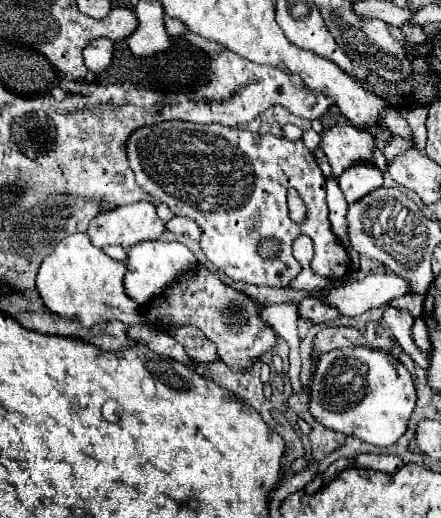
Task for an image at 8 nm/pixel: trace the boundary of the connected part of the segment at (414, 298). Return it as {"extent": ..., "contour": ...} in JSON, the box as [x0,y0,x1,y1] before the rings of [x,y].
{"extent":[390,292,424,318],"contour":[[[410,292],[410,294],[404,294],[404,296],[396,298],[396,300],[392,300],[390,304],[396,306],[396,308],[400,308],[400,310],[410,312],[414,318],[420,318],[422,310],[424,310],[424,296]]]}

